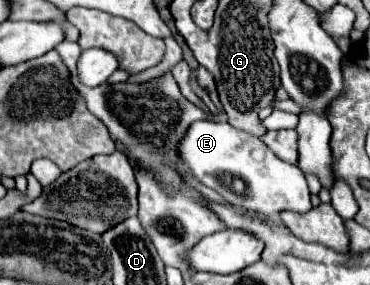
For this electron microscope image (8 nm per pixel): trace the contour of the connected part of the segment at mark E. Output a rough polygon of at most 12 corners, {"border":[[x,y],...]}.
{"border":[[196,121],[178,157],[230,205],[312,209],[304,173],[230,123]]}

